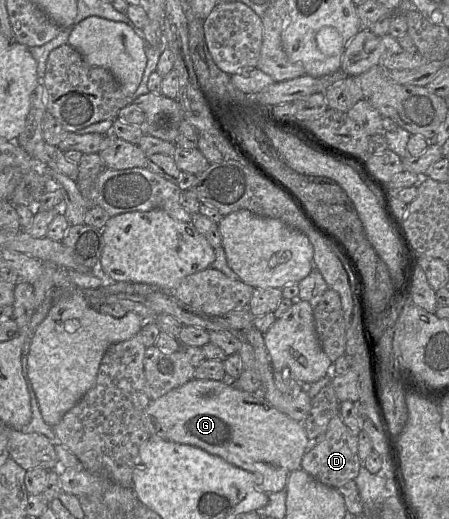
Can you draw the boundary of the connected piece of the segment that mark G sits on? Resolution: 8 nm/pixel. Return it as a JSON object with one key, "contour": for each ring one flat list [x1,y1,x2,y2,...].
{"contour":[[193,378,156,400,143,412,151,437,189,444,221,457,229,464,256,474,257,489,282,491,289,475,301,468,306,453,304,424,277,410,265,398,257,398,222,381]]}

